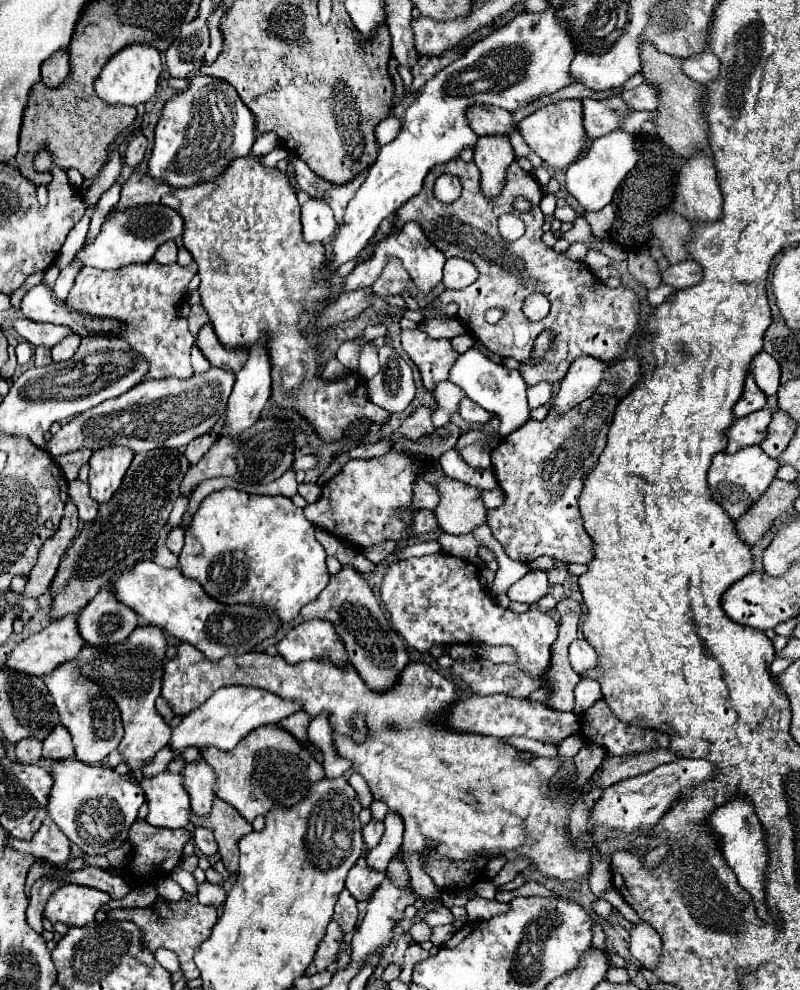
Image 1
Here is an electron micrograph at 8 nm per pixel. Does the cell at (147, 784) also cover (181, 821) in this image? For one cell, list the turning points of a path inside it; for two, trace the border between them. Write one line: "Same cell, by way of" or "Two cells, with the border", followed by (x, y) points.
Same cell, by way of (166, 802)

